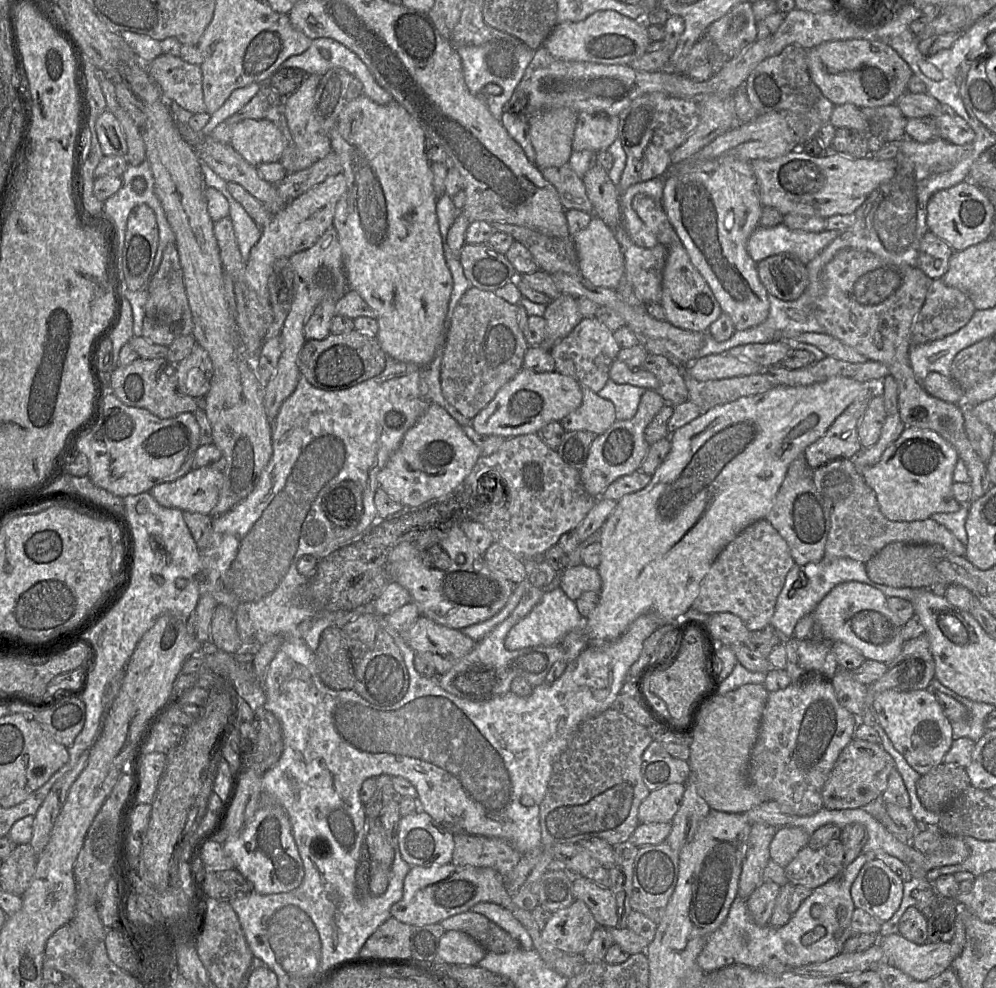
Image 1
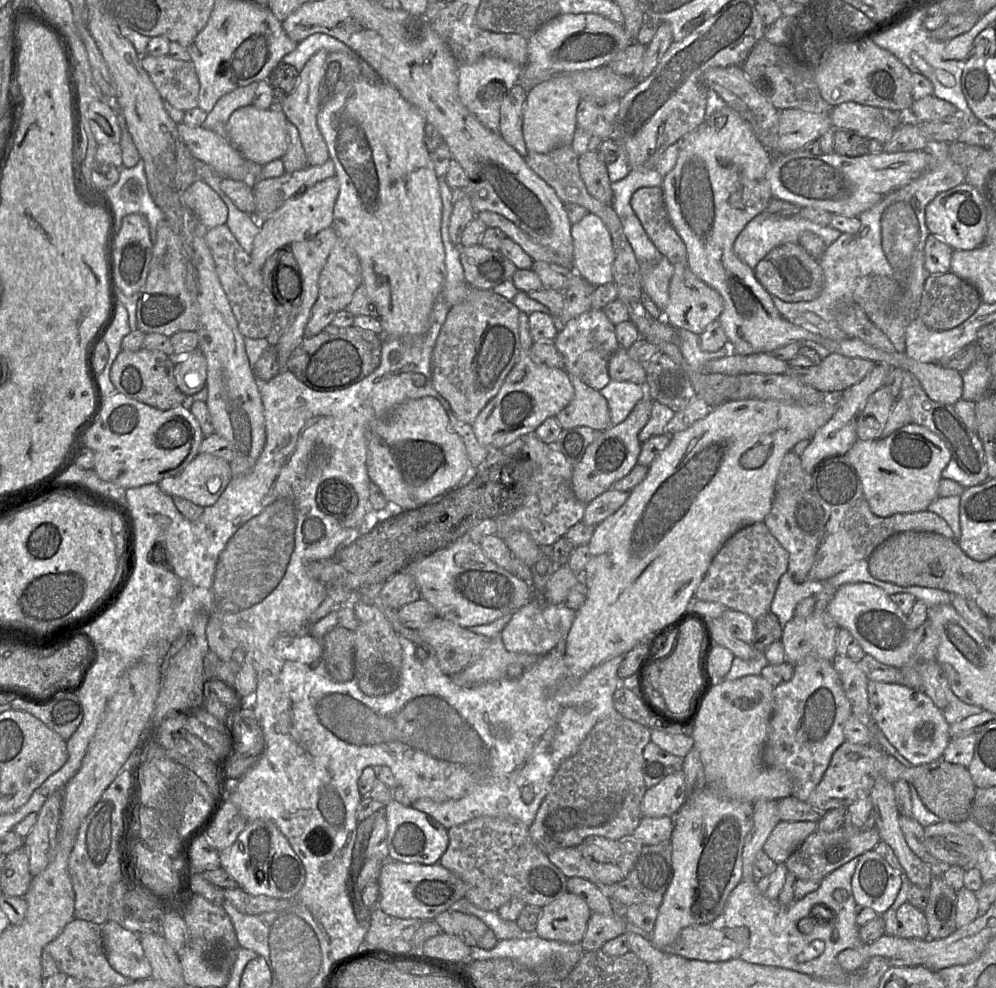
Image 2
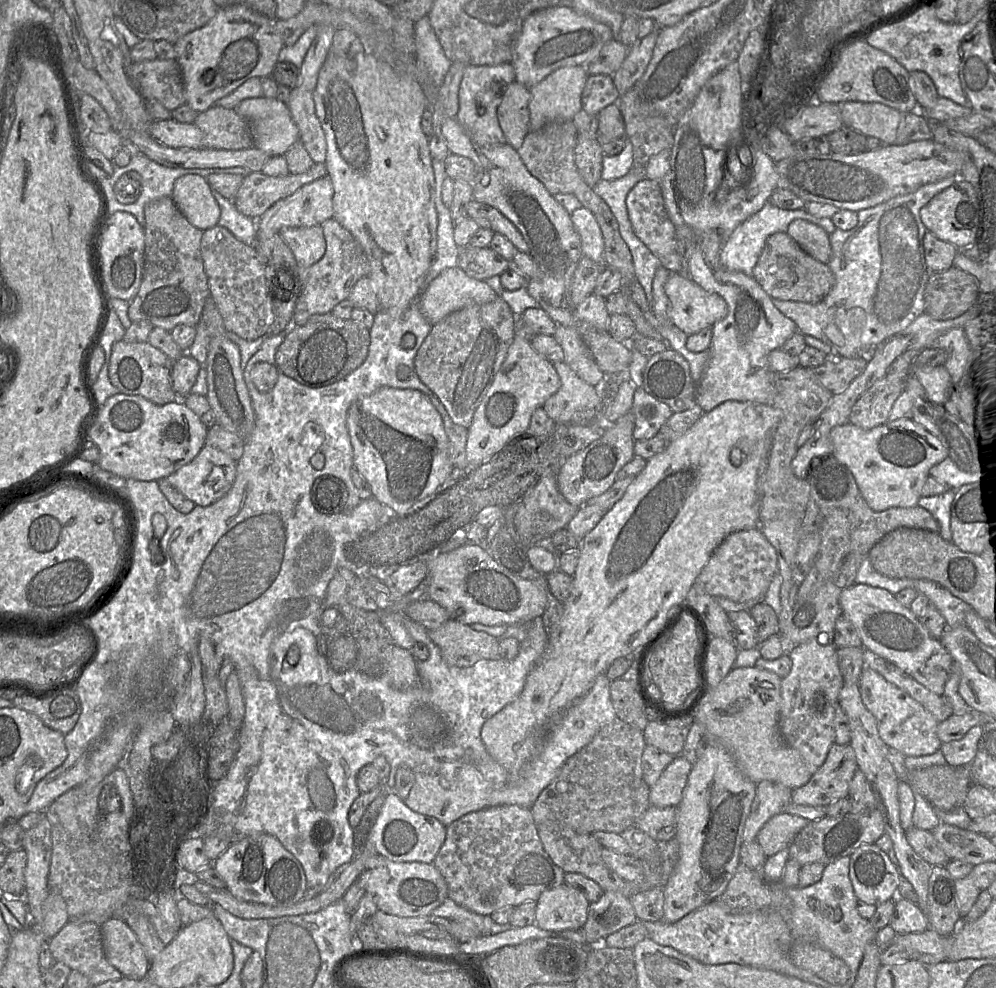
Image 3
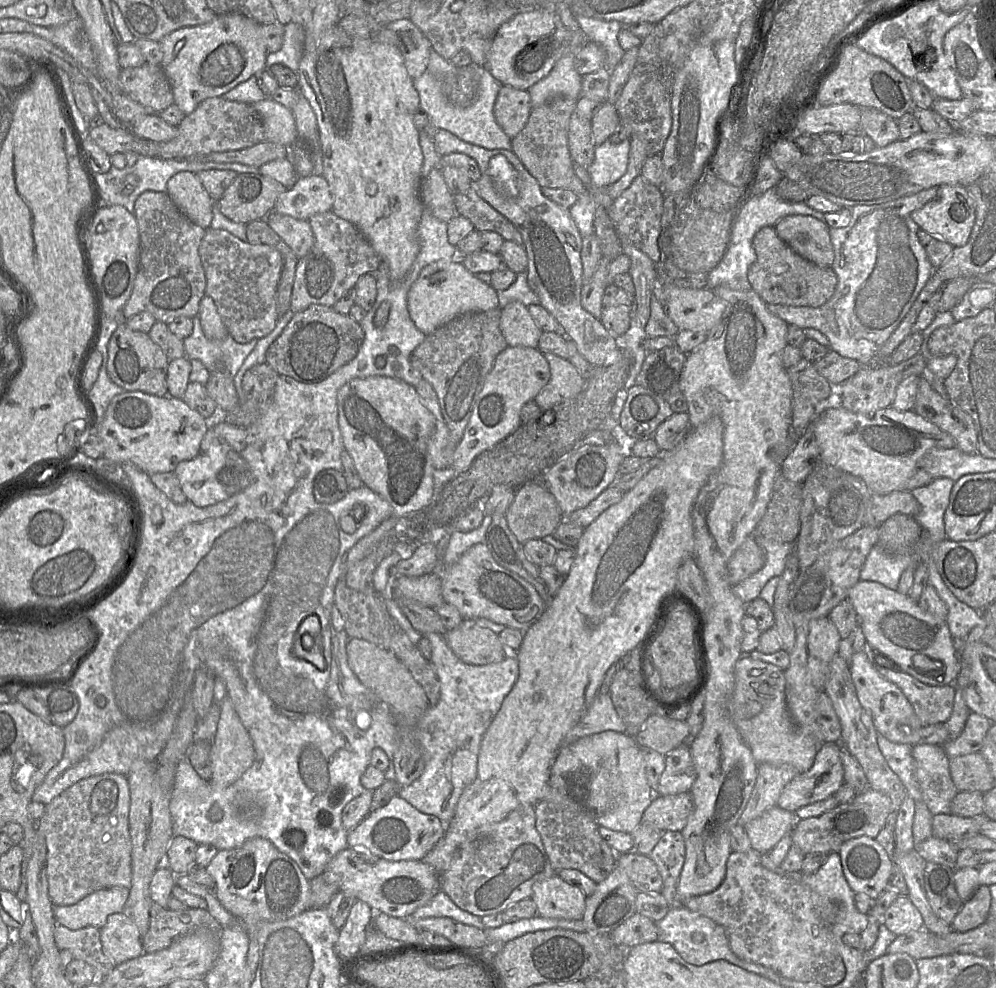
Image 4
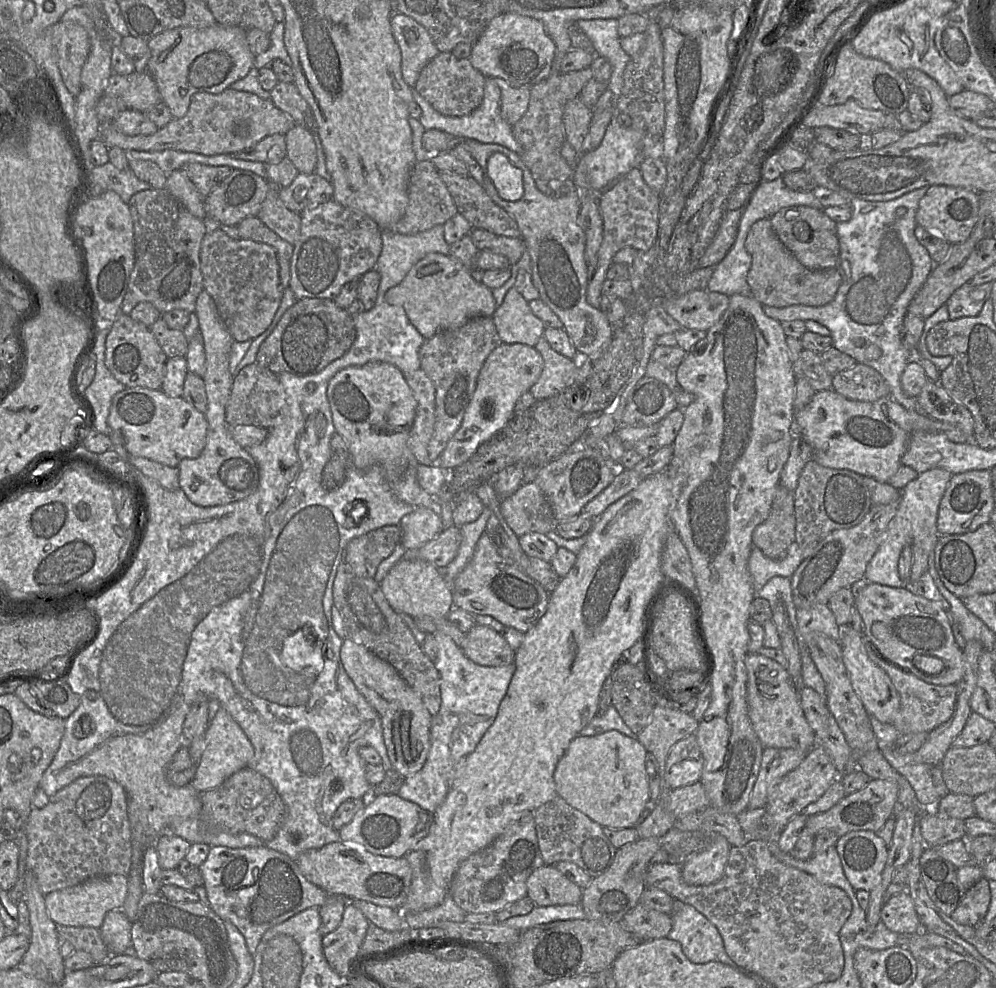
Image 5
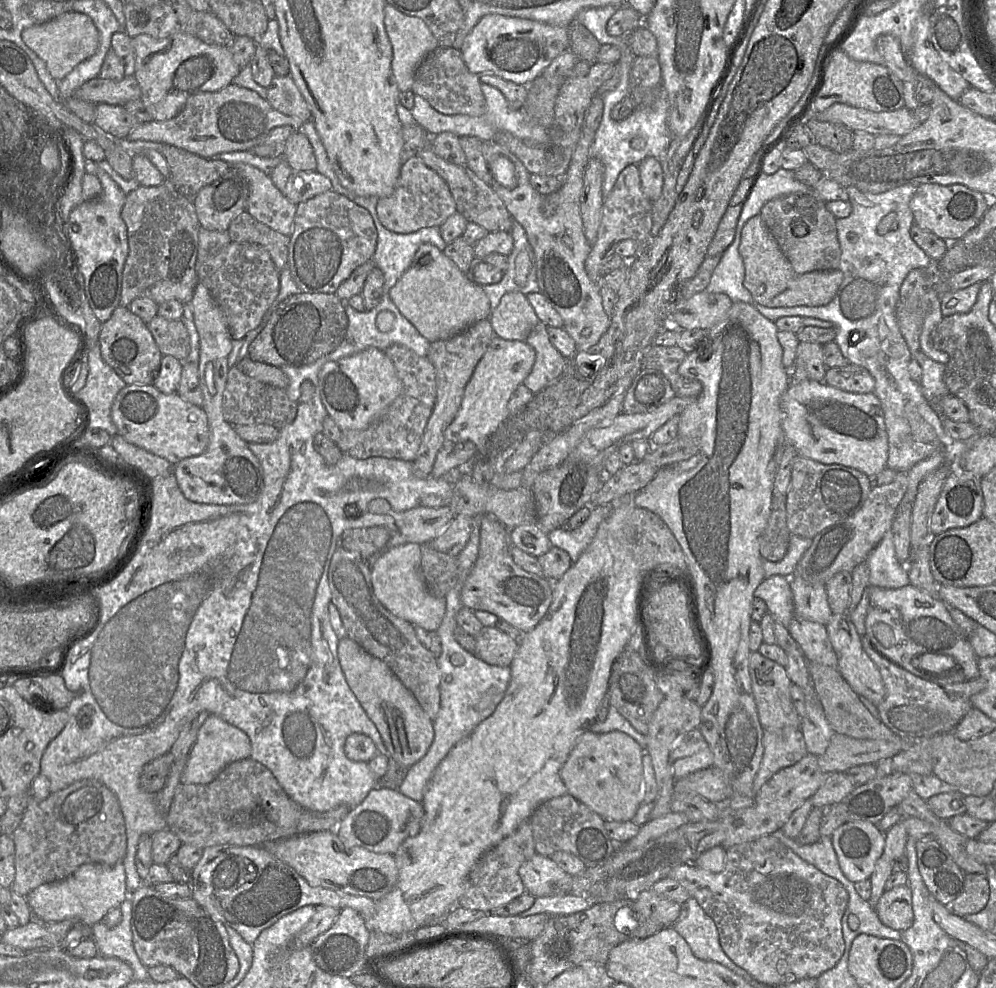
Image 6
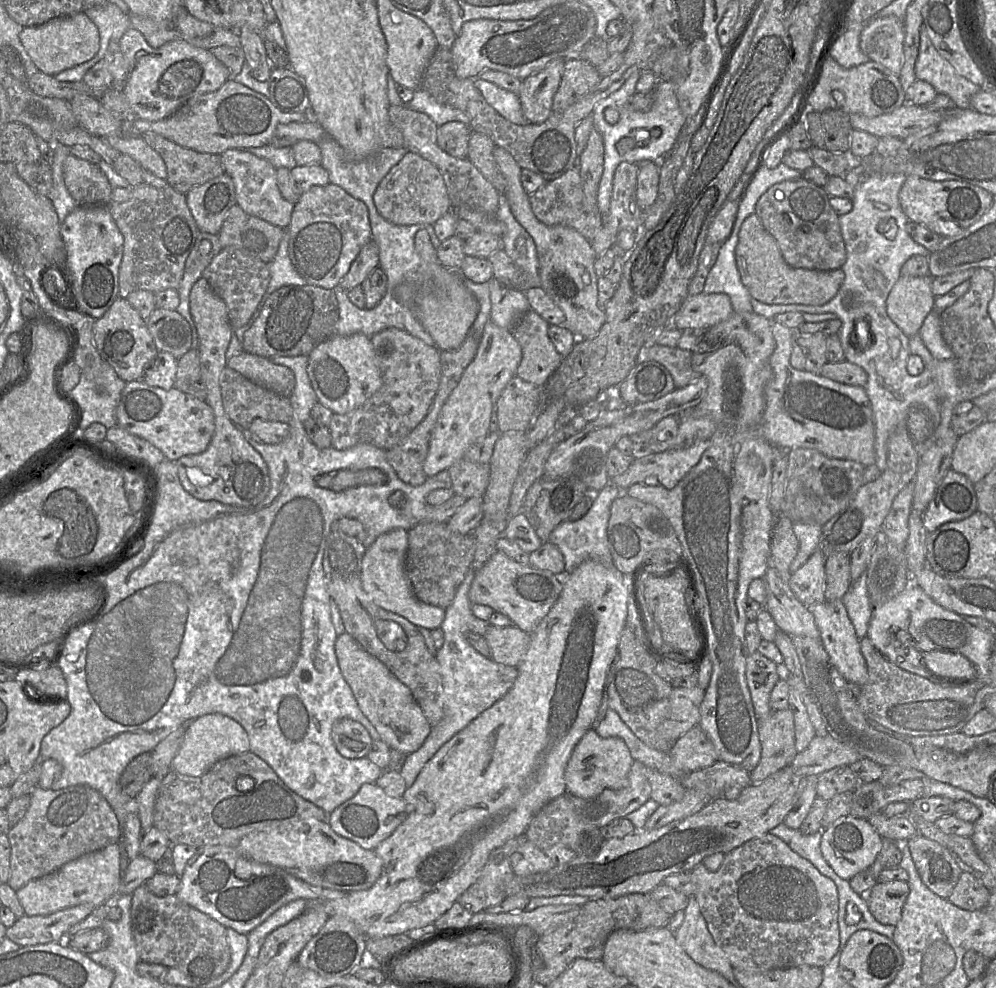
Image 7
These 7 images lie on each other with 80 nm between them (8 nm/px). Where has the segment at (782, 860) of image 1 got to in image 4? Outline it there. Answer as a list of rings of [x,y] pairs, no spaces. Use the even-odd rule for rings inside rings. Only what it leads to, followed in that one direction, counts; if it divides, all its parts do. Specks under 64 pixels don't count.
[[[774,806],[748,822],[744,830],[752,848],[762,854],[767,854],[786,834],[792,832],[797,821],[795,812]]]

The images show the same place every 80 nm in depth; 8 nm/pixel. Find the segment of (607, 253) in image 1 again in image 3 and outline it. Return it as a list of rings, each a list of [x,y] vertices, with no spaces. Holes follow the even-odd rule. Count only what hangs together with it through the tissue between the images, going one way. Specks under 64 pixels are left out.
[[[582,206],[570,218],[581,239],[582,255],[603,264],[604,241],[594,214]]]

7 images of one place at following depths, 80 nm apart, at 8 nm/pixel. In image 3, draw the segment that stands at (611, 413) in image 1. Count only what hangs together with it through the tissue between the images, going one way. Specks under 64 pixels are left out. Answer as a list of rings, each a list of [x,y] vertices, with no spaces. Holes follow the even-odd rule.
[[[554,362],[561,385],[558,391],[548,398],[542,408],[557,424],[571,424],[573,416],[582,411],[599,410],[600,396],[594,386],[583,381],[565,362]]]

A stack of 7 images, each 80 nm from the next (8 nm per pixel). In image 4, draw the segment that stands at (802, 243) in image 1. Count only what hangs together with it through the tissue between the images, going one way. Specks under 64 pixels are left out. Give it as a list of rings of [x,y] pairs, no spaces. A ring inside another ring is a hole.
[[[775,188],[760,195],[746,197],[737,209],[728,248],[722,260],[707,275],[707,288],[714,290],[719,286],[726,286],[739,291],[752,290],[748,280],[748,270],[757,258],[753,247],[753,238],[761,228],[774,227],[781,218],[788,215],[808,215],[825,221],[824,214],[809,207],[806,202],[790,203],[782,200],[777,195]]]

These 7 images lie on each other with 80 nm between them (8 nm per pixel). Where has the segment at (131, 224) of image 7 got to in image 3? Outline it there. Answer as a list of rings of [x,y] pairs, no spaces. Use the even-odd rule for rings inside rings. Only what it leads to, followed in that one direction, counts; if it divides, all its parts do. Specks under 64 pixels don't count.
[[[161,197],[144,208],[145,251],[142,282],[130,302],[128,317],[132,322],[147,321],[169,332],[180,324],[196,327],[206,299],[210,296],[201,257],[202,230],[193,226],[171,197]]]

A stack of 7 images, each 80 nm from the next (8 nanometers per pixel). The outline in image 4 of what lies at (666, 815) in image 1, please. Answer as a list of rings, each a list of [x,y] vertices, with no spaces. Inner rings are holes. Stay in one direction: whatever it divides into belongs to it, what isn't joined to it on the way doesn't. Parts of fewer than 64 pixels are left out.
[[[685,742],[665,755],[665,769],[654,790],[656,796],[689,792],[696,778],[689,742]]]

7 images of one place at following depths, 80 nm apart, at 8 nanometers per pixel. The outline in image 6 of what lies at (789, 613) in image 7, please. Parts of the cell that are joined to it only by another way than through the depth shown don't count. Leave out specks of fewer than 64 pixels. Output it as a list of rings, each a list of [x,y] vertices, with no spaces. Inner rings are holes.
[[[794,615],[788,631],[806,659],[838,669],[837,656],[824,625]]]

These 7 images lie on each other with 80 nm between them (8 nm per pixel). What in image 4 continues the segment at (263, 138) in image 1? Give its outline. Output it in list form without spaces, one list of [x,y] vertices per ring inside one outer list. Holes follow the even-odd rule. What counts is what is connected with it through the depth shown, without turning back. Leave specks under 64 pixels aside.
[[[271,97],[252,104],[260,115],[264,129],[265,140],[289,148],[299,139],[296,121],[291,109],[274,101]]]

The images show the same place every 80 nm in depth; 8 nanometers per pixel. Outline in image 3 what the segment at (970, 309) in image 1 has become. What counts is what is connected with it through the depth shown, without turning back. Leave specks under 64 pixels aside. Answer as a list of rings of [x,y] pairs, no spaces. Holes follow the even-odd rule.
[[[952,266],[930,275],[924,294],[924,312],[939,321],[957,318],[974,305],[979,293],[978,280]]]

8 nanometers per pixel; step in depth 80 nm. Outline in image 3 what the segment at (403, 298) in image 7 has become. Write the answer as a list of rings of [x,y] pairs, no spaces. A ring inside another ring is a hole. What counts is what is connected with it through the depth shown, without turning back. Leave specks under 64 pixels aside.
[[[457,266],[442,271],[429,281],[416,303],[433,326],[454,311],[471,304],[492,302],[497,296],[485,281],[469,277]]]

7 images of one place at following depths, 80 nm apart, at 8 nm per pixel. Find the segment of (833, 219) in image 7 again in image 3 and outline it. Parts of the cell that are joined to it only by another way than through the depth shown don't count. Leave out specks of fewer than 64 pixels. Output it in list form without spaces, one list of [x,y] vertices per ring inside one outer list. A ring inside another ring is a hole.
[[[796,219],[789,224],[786,234],[811,257],[823,264],[829,263],[832,255],[830,239],[823,228],[807,220]]]

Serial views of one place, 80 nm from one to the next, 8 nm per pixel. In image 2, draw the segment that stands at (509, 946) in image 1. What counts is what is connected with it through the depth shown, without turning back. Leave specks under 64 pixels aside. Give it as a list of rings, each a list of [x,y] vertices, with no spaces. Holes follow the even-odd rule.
[[[444,911],[434,921],[445,934],[457,936],[468,946],[490,950],[499,942],[494,932],[478,917],[458,911]]]

